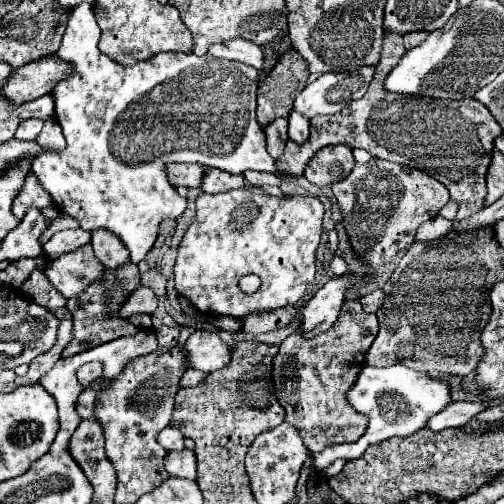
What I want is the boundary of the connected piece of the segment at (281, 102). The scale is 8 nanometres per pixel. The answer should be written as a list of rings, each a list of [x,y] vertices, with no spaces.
[[[287,51],[257,89],[257,121],[267,125],[277,117],[287,117],[293,99],[303,91],[309,77],[309,65],[295,51]]]

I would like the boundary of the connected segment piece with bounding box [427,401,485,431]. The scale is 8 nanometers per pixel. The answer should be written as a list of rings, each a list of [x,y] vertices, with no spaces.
[[[475,401],[475,403],[449,403],[445,409],[441,409],[441,413],[435,413],[429,419],[427,429],[431,431],[443,431],[449,427],[463,427],[473,415],[477,415],[479,411],[483,411],[485,405]]]

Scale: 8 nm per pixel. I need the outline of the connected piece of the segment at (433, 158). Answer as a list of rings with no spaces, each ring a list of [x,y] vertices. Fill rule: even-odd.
[[[387,33],[381,59],[375,67],[375,75],[369,83],[367,93],[361,99],[351,101],[337,115],[313,117],[309,139],[301,145],[287,141],[285,153],[281,155],[281,159],[275,161],[275,165],[283,173],[299,177],[303,175],[309,159],[325,145],[343,143],[353,149],[361,147],[367,149],[373,157],[417,167],[435,177],[449,189],[451,199],[457,201],[457,217],[471,217],[473,213],[477,213],[477,209],[485,207],[485,173],[491,163],[493,141],[501,133],[501,127],[491,117],[489,109],[475,99],[441,101],[429,97],[401,97],[395,93],[389,95],[383,89],[383,79],[395,67],[403,53],[403,35]],[[403,125],[409,125],[409,143],[403,141]]]

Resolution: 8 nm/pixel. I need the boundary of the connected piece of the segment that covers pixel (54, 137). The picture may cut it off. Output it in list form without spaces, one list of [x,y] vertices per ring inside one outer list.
[[[55,119],[45,121],[43,131],[37,135],[37,143],[47,149],[57,149],[57,151],[65,149],[65,137],[61,133],[61,125]]]

